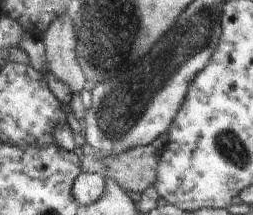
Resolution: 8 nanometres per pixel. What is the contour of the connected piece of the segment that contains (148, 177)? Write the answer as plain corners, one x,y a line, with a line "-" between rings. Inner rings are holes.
152,144
134,147
120,155
102,159
106,170
102,175
113,179
124,191
142,193
156,181
160,151

